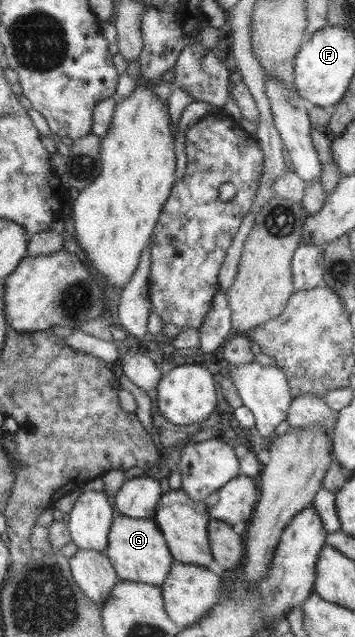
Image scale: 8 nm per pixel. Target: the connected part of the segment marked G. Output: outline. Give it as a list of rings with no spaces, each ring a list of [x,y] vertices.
[[[122,513],[116,514],[112,521],[104,553],[110,559],[120,580],[158,586],[166,580],[175,561],[153,518],[134,519]]]

